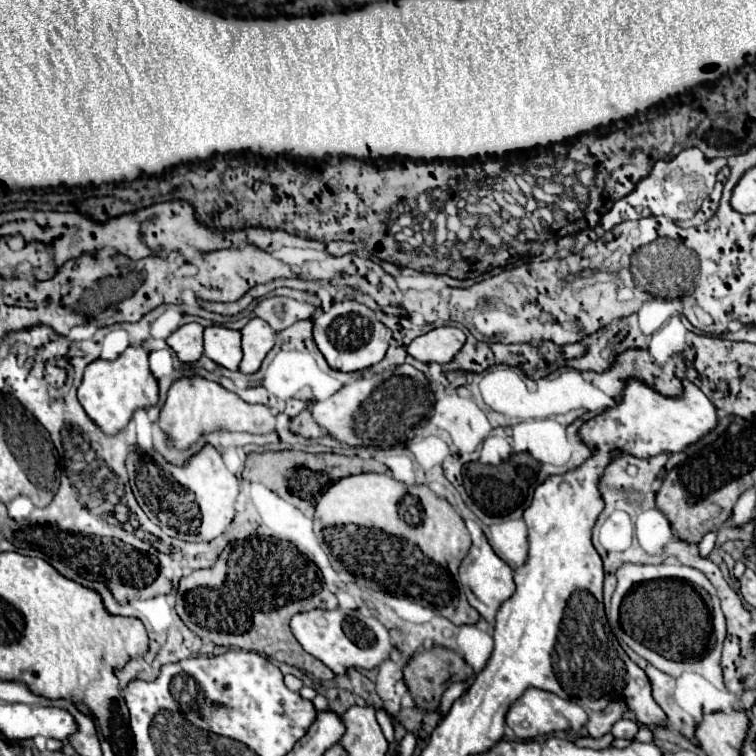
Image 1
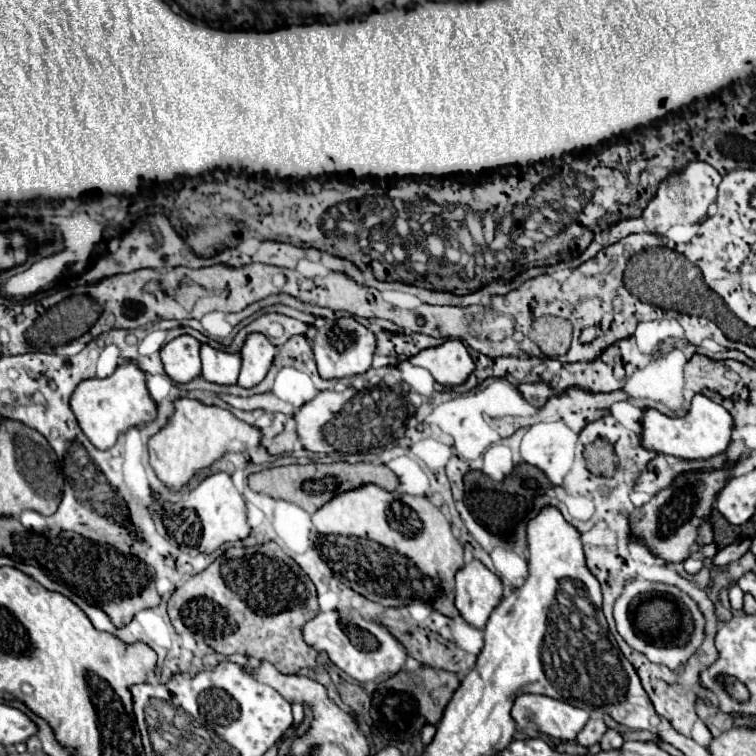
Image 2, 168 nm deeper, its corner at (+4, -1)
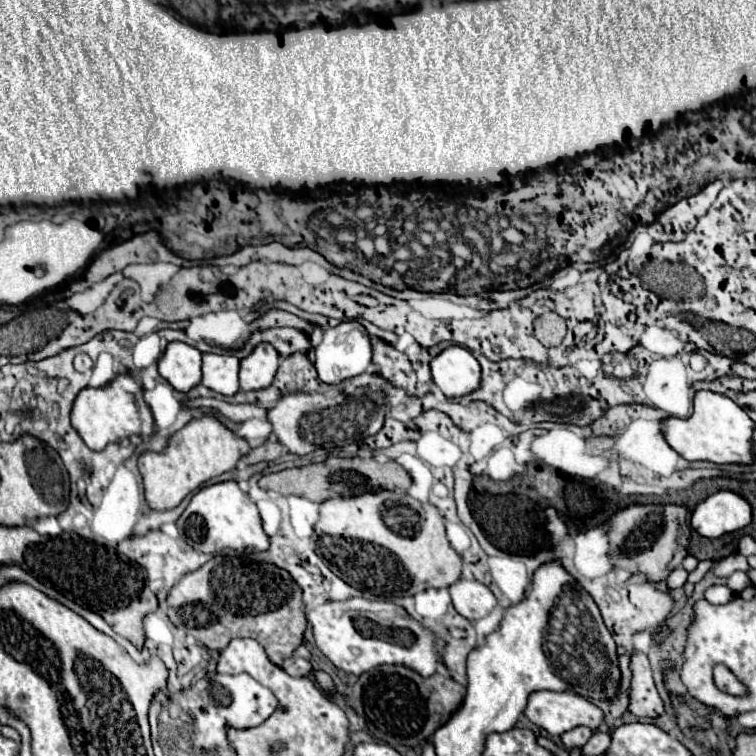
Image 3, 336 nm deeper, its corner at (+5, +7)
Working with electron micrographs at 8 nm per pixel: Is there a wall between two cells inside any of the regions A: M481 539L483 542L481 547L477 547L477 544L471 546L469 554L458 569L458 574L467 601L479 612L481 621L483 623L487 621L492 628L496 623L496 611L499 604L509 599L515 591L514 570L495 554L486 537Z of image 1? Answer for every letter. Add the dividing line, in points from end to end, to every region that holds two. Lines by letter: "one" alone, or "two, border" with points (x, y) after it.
A: one

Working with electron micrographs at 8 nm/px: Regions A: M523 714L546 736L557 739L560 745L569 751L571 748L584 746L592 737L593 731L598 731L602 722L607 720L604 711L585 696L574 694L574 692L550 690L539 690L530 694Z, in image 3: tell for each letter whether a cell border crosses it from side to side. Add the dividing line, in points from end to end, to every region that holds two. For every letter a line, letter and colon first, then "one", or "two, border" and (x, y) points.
A: two, border (592, 731), (585, 725), (577, 725), (566, 730), (557, 739)

